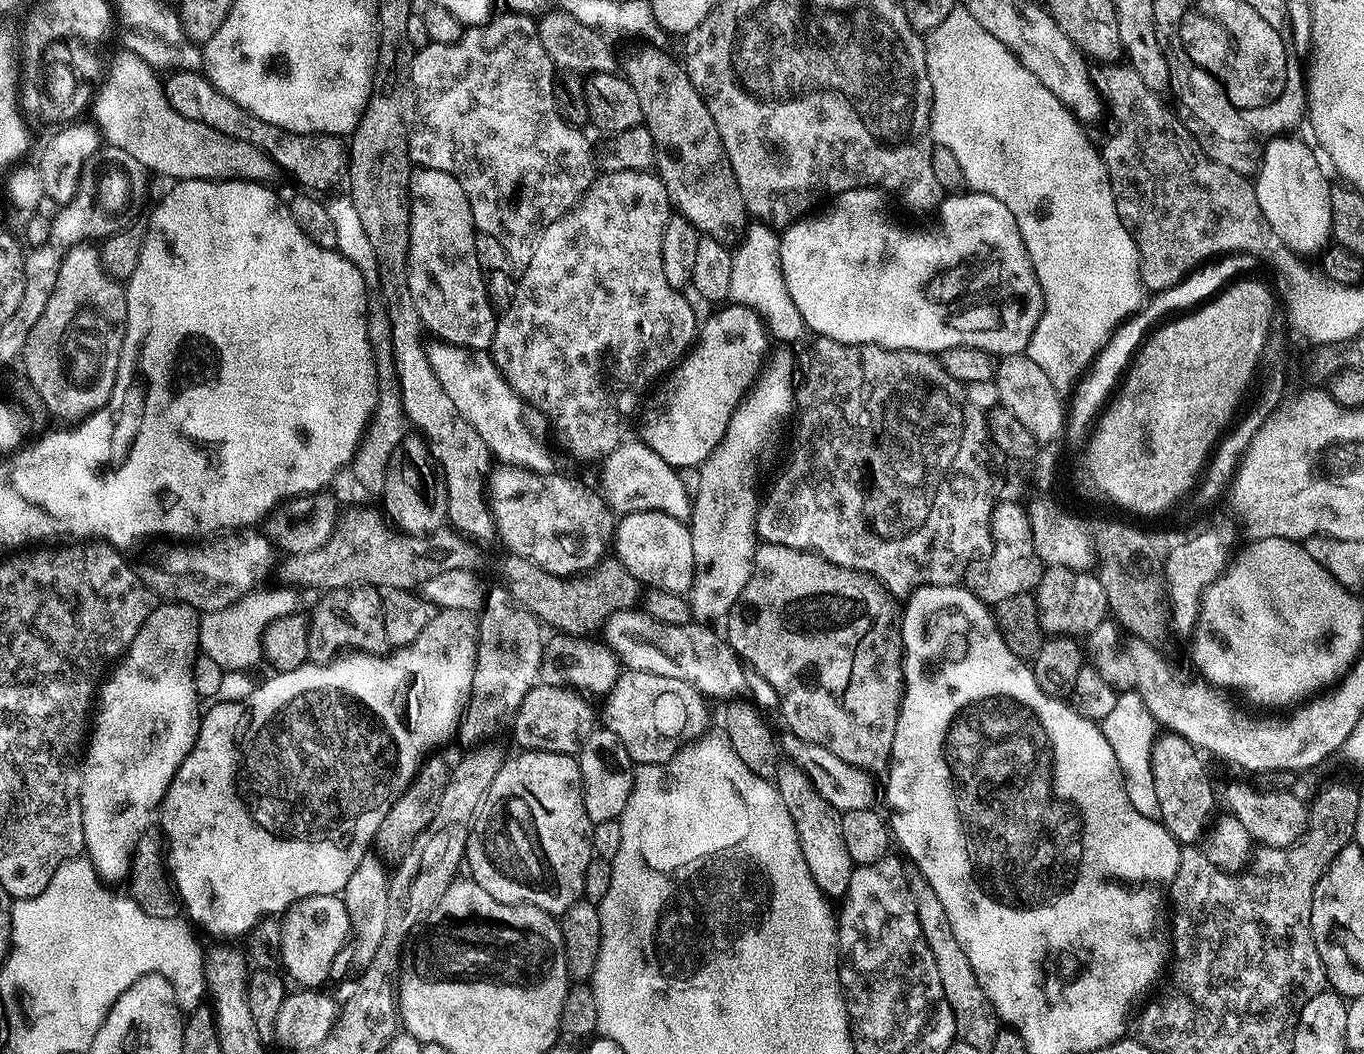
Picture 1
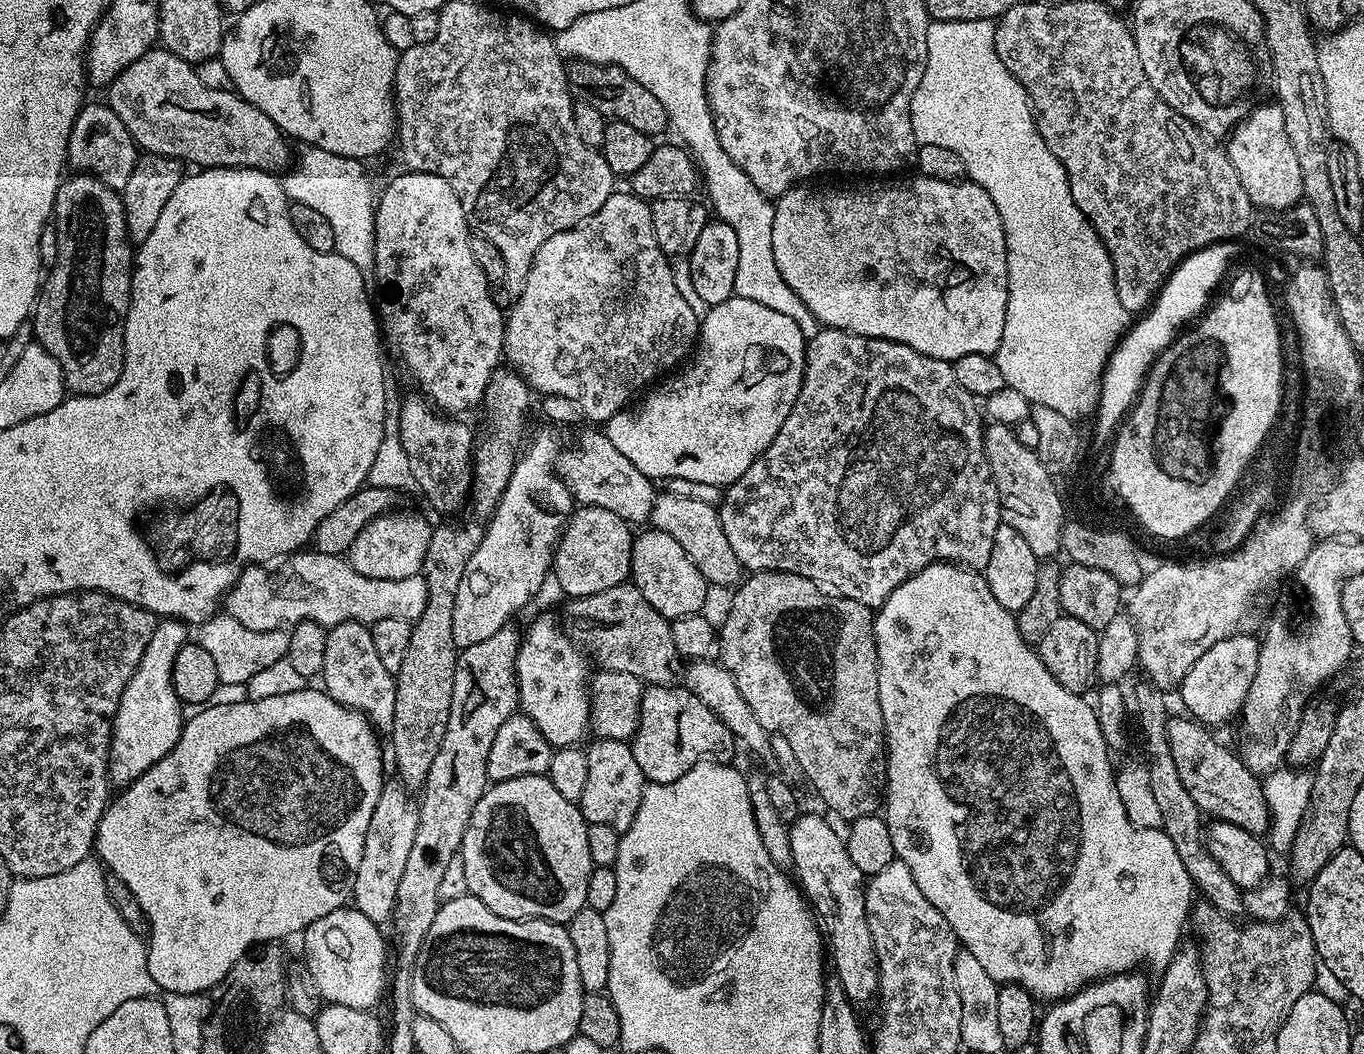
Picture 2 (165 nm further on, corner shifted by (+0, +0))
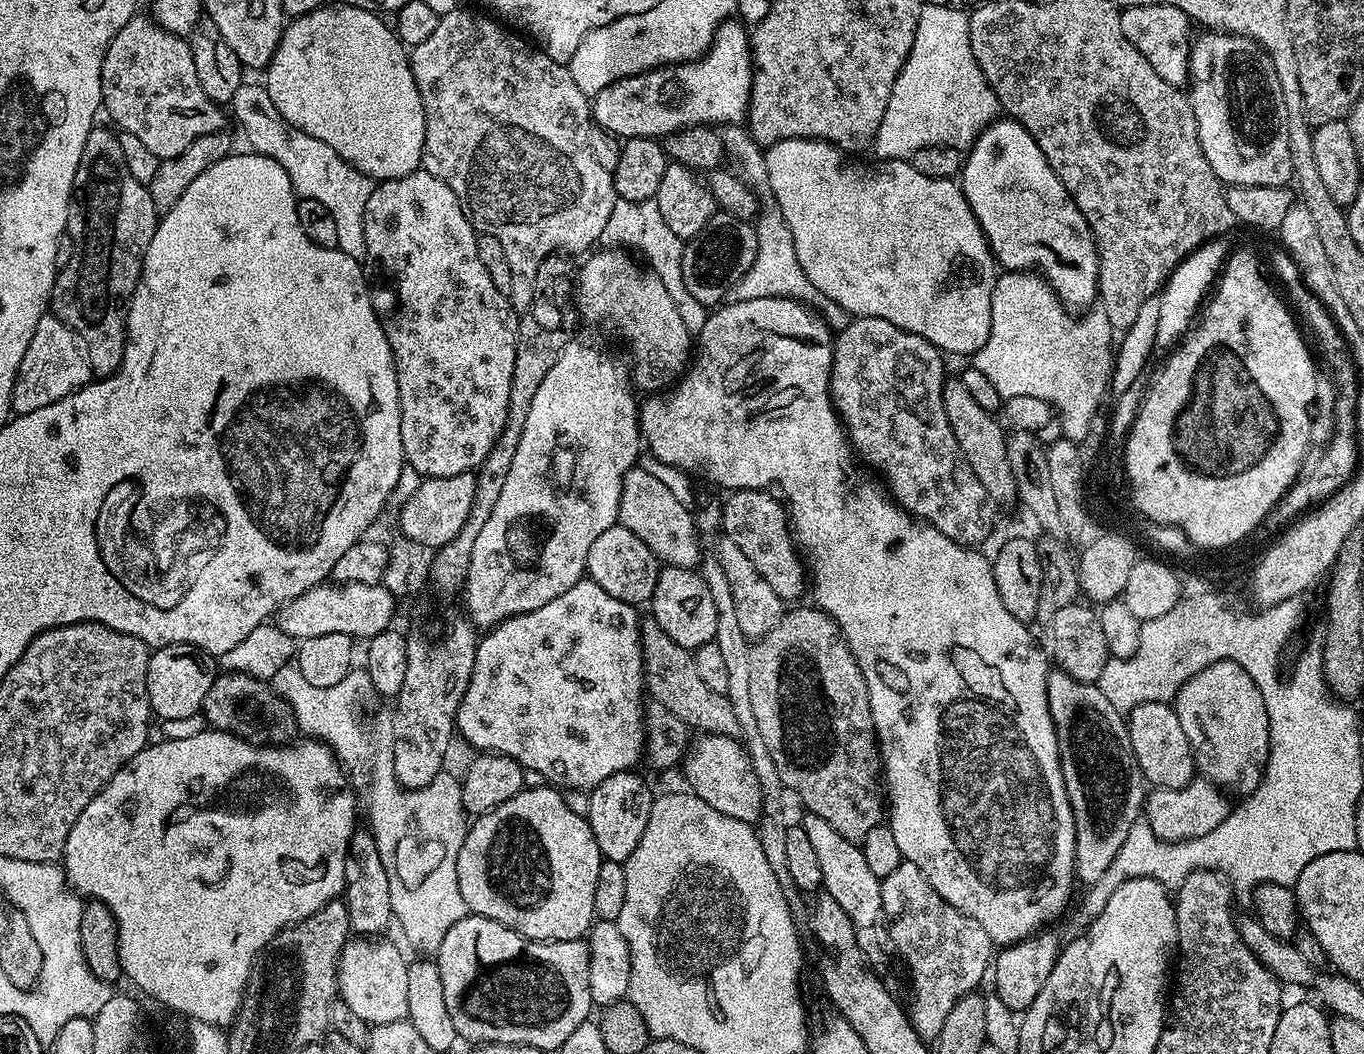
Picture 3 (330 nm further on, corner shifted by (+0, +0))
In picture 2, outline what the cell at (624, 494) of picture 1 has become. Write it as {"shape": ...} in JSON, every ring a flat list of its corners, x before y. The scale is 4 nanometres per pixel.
{"shape":[[664,490,656,497,650,524,655,531,670,534,670,538,674,538,674,542,678,542,682,550,686,550,686,554,694,562,694,566,698,566,698,570,709,585,736,586,741,583,742,569,734,550,730,550,730,542,726,542,726,534,722,530,720,514,716,508,706,506,706,502,682,498,679,494]]}

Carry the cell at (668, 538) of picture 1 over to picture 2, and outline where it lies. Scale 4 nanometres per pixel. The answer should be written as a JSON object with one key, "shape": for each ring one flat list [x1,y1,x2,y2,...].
{"shape":[[647,530,635,537,632,541,632,574,631,583,636,585,637,590,662,614,668,621,674,621,683,616,694,616,701,611,700,608,708,600,710,585,704,579,704,575,694,566,694,562,670,538,670,534]]}

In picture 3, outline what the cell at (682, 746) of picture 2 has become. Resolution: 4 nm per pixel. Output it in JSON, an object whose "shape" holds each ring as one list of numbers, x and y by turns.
{"shape":[[700,734,697,737,697,740,695,737,691,741,682,761,684,776,689,784,687,787,698,798,702,798,706,806,714,806,718,814,726,814,730,818,738,818,738,822,755,825,761,819,760,811,766,808,766,801,743,744,732,736]]}

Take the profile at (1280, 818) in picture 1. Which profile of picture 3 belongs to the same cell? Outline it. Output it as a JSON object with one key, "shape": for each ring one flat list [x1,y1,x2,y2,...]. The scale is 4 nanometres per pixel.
{"shape":[[1142,702,1127,713,1126,723,1132,757,1149,785,1165,789,1182,788,1191,783,1194,777,1192,748,1186,734,1182,734,1182,722,1178,722,1178,714,1171,703]]}

